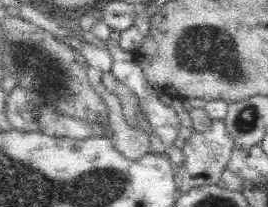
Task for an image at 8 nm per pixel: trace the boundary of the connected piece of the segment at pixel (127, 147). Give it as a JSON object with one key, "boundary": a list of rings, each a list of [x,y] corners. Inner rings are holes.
{"boundary":[[[87,66],[87,74],[90,83],[98,96],[105,101],[109,114],[107,120],[110,121],[111,142],[115,148],[125,158],[137,160],[149,152],[151,143],[148,139],[149,135],[139,128],[139,126],[131,125],[125,120],[122,114],[122,105],[119,98],[115,94],[111,94],[103,87],[101,83],[101,70],[94,66]]]}

